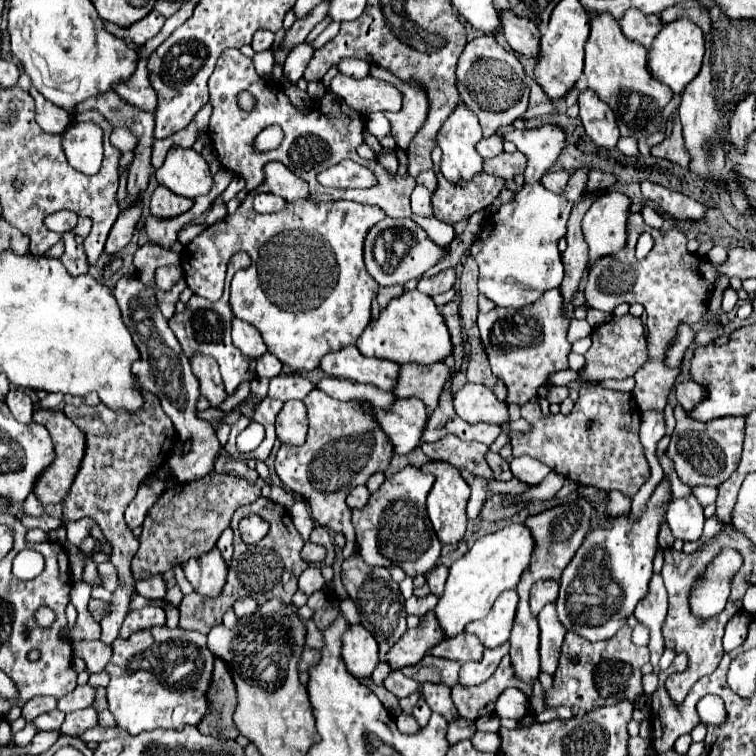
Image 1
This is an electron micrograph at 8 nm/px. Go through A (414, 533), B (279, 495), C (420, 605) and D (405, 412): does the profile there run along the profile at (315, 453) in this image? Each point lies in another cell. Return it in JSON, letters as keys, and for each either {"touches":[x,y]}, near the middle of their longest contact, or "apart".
{"A":{"touches":[352,524]},"B":{"touches":[289,489]},"C":"apart","D":{"touches":[381,428]}}

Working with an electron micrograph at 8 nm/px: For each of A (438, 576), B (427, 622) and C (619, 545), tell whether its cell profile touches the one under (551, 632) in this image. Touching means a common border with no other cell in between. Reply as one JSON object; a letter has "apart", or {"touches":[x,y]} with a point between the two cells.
{"A":"apart","B":"apart","C":{"touches":[558,618]}}

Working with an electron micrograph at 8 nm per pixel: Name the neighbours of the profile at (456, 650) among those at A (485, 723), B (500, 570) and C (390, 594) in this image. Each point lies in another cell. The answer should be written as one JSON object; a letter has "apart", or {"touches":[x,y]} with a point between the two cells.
{"A":"apart","B":{"touches":[455,635]},"C":"apart"}

